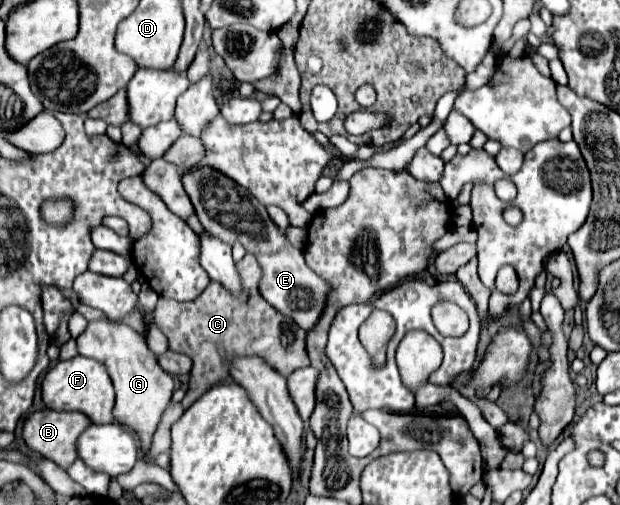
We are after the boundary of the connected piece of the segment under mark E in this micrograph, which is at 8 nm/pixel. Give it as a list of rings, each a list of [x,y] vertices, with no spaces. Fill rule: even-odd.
[[[212,168],[186,172],[182,182],[200,224],[226,244],[242,242],[246,252],[256,256],[258,264],[264,270],[260,284],[262,296],[274,308],[278,308],[280,314],[292,318],[300,328],[310,330],[318,322],[330,286],[320,276],[310,272],[302,252],[294,248],[286,240],[284,232],[270,220],[266,206],[258,204],[258,200],[254,200],[254,196],[250,196],[246,188],[234,184],[234,180],[222,176],[220,172],[214,172]]]

